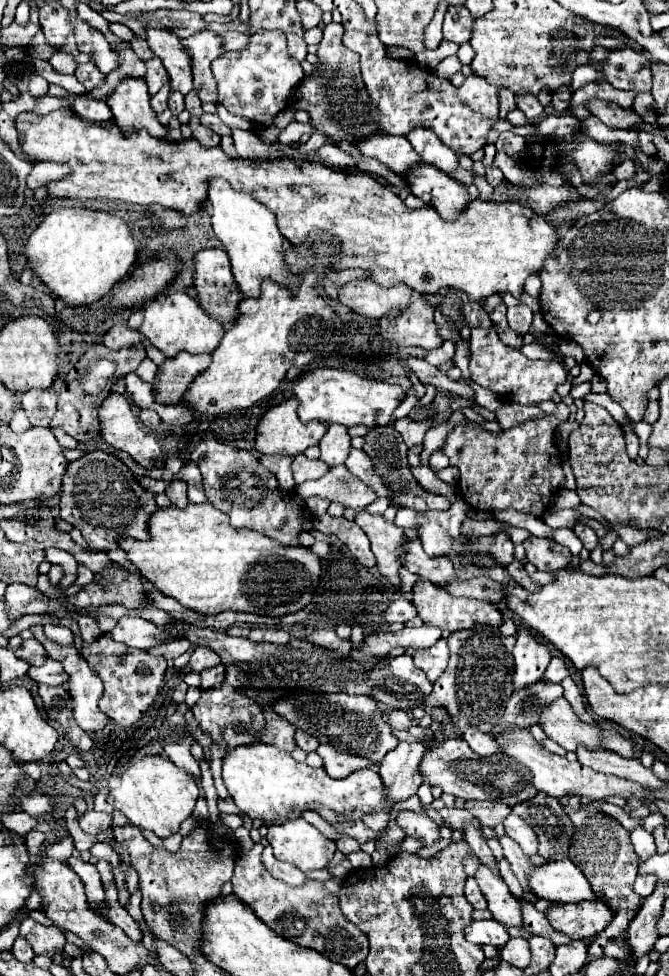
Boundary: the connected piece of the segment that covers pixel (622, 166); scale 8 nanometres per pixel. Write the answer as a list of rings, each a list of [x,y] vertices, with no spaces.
[[[626,159],[613,169],[613,174],[618,181],[629,180],[636,173],[635,164],[631,159]]]

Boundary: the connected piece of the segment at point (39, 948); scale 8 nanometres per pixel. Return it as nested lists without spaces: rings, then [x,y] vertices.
[[[25,918],[21,922],[19,934],[33,946],[35,954],[43,954],[43,956],[63,954],[63,946],[67,944],[65,932],[59,926],[43,926],[31,918]]]

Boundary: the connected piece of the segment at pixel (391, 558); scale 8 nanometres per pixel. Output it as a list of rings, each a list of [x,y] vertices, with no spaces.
[[[363,510],[355,516],[355,524],[371,540],[371,550],[377,558],[379,572],[383,576],[387,576],[393,586],[397,586],[399,584],[397,572],[401,568],[401,562],[397,560],[397,550],[403,542],[415,538],[417,532],[415,530],[401,530],[393,522],[387,522],[383,514],[369,514],[367,510]]]

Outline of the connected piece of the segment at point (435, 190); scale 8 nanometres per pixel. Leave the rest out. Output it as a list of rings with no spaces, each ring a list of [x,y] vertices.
[[[427,164],[411,166],[405,180],[409,182],[411,192],[427,206],[433,206],[445,220],[457,220],[457,216],[469,206],[469,200],[473,200],[465,184]]]

